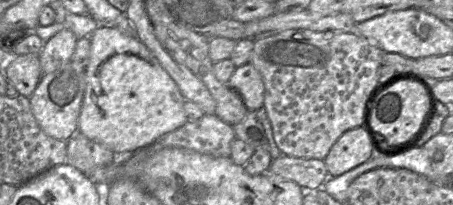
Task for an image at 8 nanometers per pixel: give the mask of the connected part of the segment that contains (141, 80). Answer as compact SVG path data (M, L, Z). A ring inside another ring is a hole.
M100 26L90 40L80 133L116 154L133 153L188 122L178 85L136 36Z

